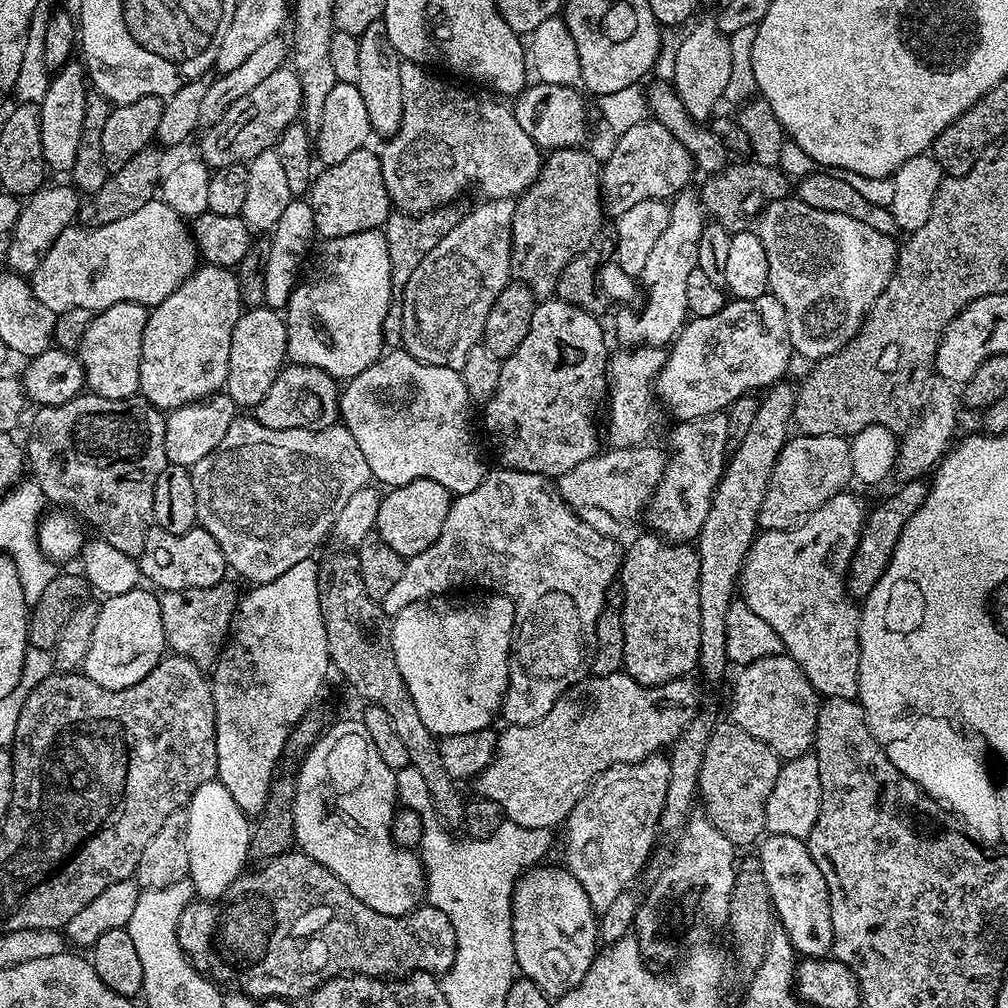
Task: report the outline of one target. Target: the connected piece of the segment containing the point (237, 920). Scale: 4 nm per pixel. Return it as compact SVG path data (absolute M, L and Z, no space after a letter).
M293 850L276 856L273 860L265 860L259 865L257 872L251 870L245 871L236 881L224 892L223 896L215 902L204 899L197 899L195 902L188 904L178 922L178 940L182 946L185 956L187 956L192 967L200 971L203 976L216 978L219 974L222 979L232 980L236 983L235 987L243 992L246 996L251 996L253 1001L262 1000L295 1000L303 1001L312 995L317 988L321 988L327 980L333 980L335 976L345 974L355 974L358 976L378 976L381 978L403 978L412 975L413 972L431 972L433 974L443 974L450 970L454 962L456 953L456 939L454 938L454 926L450 926L450 918L442 914L442 910L431 906L421 906L413 912L407 912L404 916L391 916L390 914L378 914L378 910L370 910L366 902L358 902L354 894L344 885L326 866L314 862L306 853Z

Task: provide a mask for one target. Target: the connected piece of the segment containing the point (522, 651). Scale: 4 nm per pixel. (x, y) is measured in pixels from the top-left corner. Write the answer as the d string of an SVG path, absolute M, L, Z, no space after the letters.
M496 466L493 472L492 469L485 471L483 482L478 486L474 486L473 491L456 496L453 499L450 514L446 514L446 522L442 522L442 534L438 534L438 538L434 538L434 542L430 546L426 546L426 550L422 550L422 554L407 557L402 570L402 578L398 578L398 582L390 589L386 594L386 598L382 601L384 611L388 613L389 617L393 617L414 602L430 600L434 596L452 594L455 588L464 588L467 584L473 584L476 588L484 588L480 590L491 590L501 596L508 596L514 602L514 610L516 611L512 653L506 658L508 689L504 695L504 707L502 709L502 720L505 720L503 723L508 726L537 724L543 716L550 714L550 706L554 706L554 702L558 702L568 689L573 688L576 683L585 679L591 673L592 655L596 649L598 618L606 611L604 599L606 598L607 584L617 579L622 563L621 549L616 549L617 541L611 536L598 534L598 530L594 530L594 526L586 526L586 522L582 522L582 518L578 518L568 509L567 504L554 491L553 485L551 488L544 479L545 477L539 472L519 472L513 468L503 466Z

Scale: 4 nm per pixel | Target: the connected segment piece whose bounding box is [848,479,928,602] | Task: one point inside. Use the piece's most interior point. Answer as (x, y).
(882, 527)

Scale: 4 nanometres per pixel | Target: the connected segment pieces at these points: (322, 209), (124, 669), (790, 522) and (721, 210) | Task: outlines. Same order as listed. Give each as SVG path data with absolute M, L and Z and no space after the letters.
M365 146L354 150L343 162L329 164L317 175L310 193L317 237L333 240L346 234L383 229L394 205L382 178L379 155L370 149Z
M141 586L126 594L109 596L100 604L98 626L94 629L90 650L86 650L82 672L106 690L126 690L126 686L142 682L165 655L166 634L159 595Z
M803 434L793 435L787 442L784 443L784 449L778 454L776 465L772 471L772 477L768 483L766 490L766 498L762 498L762 510L760 511L759 527L764 530L786 530L792 528L795 524L801 524L807 516L814 514L814 510L818 510L830 498L834 498L839 492L845 491L849 487L848 480L853 479L853 472L851 468L851 446L849 441L842 436L805 436Z
M755 162L747 163L729 163L728 167L723 168L722 171L709 175L705 179L708 181L698 188L698 195L705 213L715 223L724 227L728 233L749 231L767 204L785 199L790 192L789 177L779 167L771 168Z

